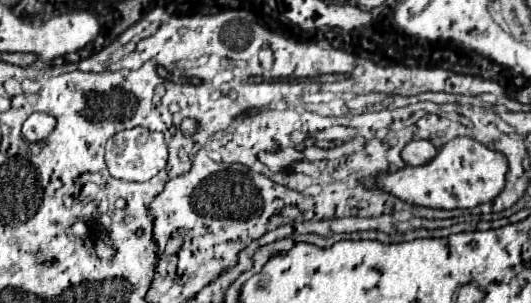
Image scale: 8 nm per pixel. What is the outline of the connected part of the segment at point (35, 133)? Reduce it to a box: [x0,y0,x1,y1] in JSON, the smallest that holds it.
[21,112,57,142]

